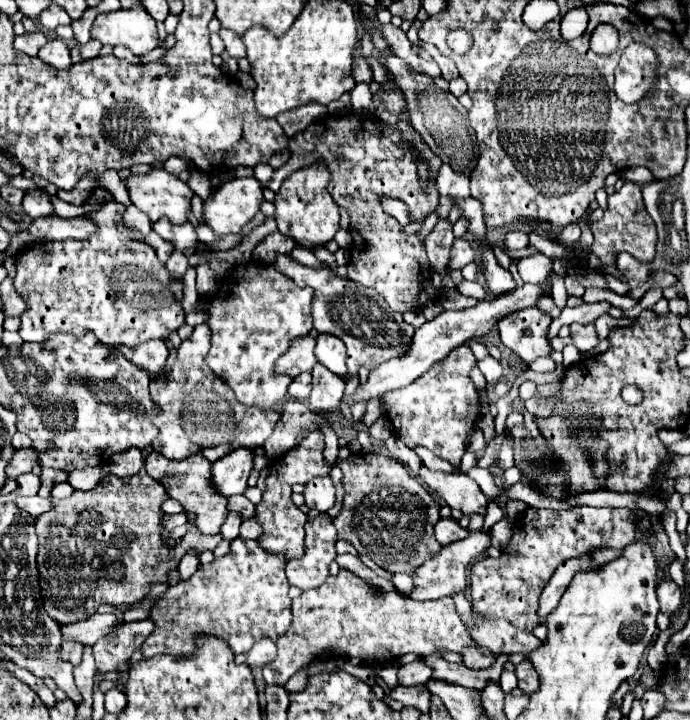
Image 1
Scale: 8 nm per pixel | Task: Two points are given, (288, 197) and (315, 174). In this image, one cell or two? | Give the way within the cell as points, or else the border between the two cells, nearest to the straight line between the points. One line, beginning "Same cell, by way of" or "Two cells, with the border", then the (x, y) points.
Same cell, by way of (305, 172)

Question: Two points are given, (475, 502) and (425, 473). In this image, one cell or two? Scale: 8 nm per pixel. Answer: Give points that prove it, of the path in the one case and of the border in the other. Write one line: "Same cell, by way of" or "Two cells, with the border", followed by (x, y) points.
Same cell, by way of (451, 487)

